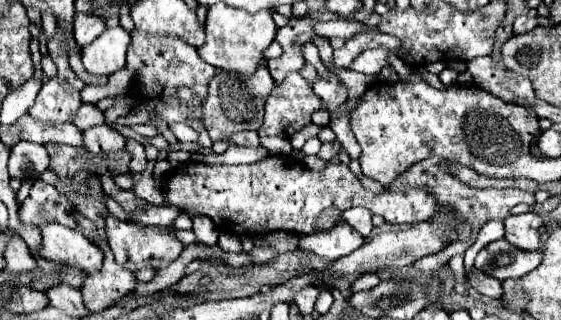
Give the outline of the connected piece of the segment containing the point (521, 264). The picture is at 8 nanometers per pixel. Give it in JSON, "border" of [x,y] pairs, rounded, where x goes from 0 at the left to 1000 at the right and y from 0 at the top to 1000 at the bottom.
{"border":[[[882,750],[868,763],[847,806],[847,838],[861,844],[865,856],[886,869],[886,875],[904,875],[904,869],[925,869],[950,838],[957,838],[968,813],[968,788],[939,788],[925,781],[904,750]]]}

